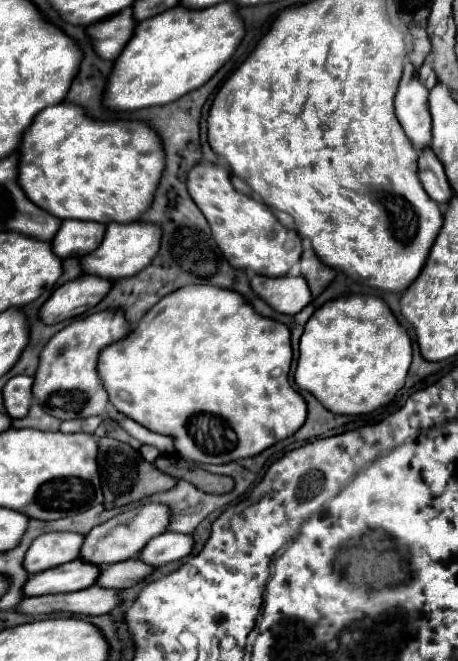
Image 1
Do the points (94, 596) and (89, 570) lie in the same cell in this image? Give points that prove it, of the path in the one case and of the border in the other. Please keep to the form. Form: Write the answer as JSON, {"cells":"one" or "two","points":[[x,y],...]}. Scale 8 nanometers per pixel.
{"cells":"two","points":[[26,596],[34,597],[82,591],[83,589],[88,589],[89,587],[92,587],[94,584],[96,584]]}

